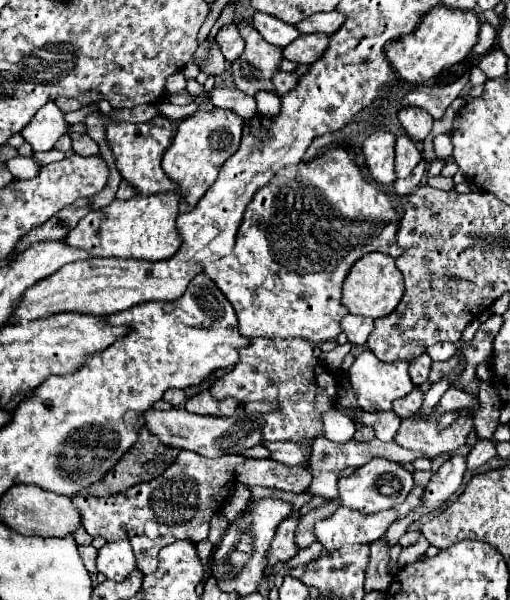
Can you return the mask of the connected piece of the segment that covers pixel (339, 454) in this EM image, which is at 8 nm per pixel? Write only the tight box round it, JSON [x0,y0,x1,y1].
[306,437,422,499]

